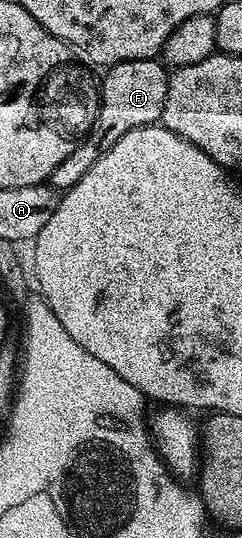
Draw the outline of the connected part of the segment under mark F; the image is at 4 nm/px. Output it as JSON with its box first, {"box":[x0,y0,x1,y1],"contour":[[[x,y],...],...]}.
{"box":[48,58,170,192],"contour":[[[153,58],[124,60],[109,67],[105,74],[106,79],[101,79],[100,82],[98,116],[94,119],[89,134],[63,162],[52,168],[48,185],[54,190],[65,192],[84,180],[84,172],[88,172],[88,168],[92,168],[92,164],[96,164],[96,160],[100,160],[100,156],[108,152],[108,148],[112,148],[112,144],[116,144],[116,140],[120,140],[124,132],[132,132],[132,128],[152,126],[162,121],[170,74],[161,61]]]}

